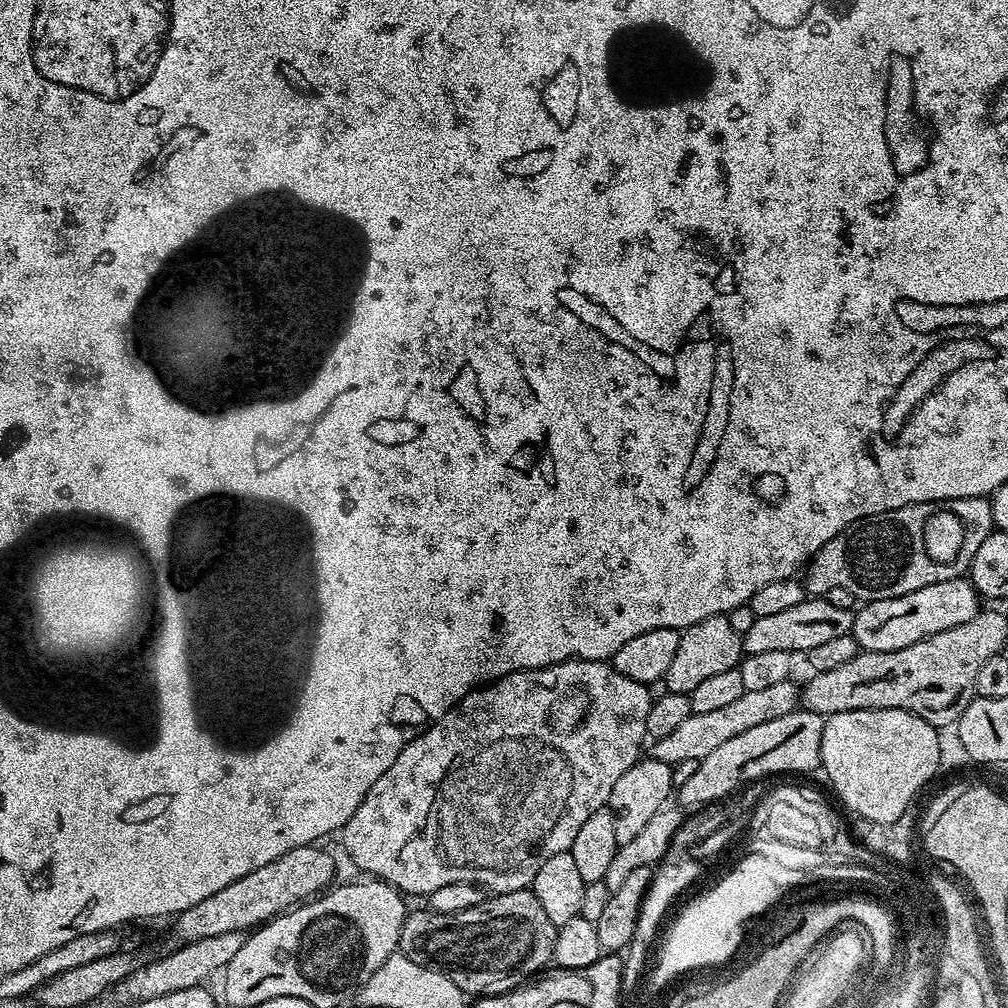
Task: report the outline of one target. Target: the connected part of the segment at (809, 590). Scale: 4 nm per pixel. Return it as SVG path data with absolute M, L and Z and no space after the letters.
M983 496L907 504L893 512L868 516L865 520L846 526L846 530L830 538L830 542L826 542L826 546L812 556L802 576L804 591L809 597L824 598L832 587L842 587L850 590L860 602L914 594L914 590L922 590L922 586L934 586L934 582L946 582L964 576L971 569L978 546L986 542L992 531L992 502Z

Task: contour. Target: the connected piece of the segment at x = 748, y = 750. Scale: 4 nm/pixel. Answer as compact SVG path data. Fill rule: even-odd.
M797 710L774 718L774 722L762 722L743 734L730 738L706 758L700 760L698 770L680 787L679 807L684 810L697 810L705 806L716 806L741 791L745 786L763 781L763 776L776 776L779 772L812 772L820 768L822 754L822 730L825 717L817 712Z

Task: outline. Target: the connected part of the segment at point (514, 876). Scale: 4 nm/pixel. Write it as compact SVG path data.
M563 660L560 664L551 664L549 668L511 672L472 689L450 711L442 714L442 718L438 718L426 731L415 736L404 747L402 754L394 758L390 770L386 770L386 774L382 774L382 778L378 778L378 782L370 786L358 810L354 810L354 814L344 823L342 837L344 836L345 854L352 859L353 866L361 868L364 874L383 880L386 884L396 885L401 893L409 897L412 895L424 898L429 892L438 890L438 886L454 882L474 884L492 894L525 891L532 885L538 870L542 870L542 865L547 860L554 858L554 854L562 854L571 849L586 818L590 818L594 810L607 805L618 778L622 778L622 774L626 774L626 770L630 770L630 766L641 759L640 747L648 736L646 714L650 714L654 699L653 693L648 692L651 692L649 685L634 682L634 678L626 678L626 674L618 674L611 663L603 660Z

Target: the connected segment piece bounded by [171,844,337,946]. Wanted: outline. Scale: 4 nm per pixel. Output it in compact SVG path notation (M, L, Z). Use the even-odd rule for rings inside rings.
M298 846L282 854L282 858L266 862L266 866L250 870L250 874L238 878L238 882L222 886L218 894L210 894L210 898L198 902L198 906L190 906L190 910L180 913L171 921L173 945L193 944L202 938L215 938L218 934L247 933L317 897L337 879L335 858L320 847L324 846Z

